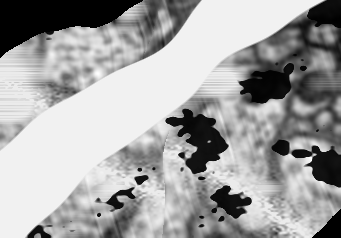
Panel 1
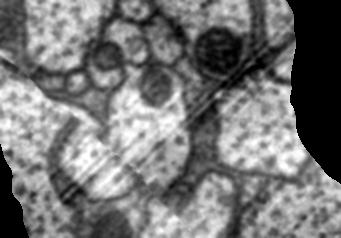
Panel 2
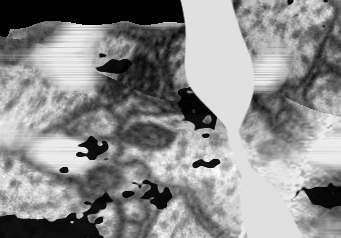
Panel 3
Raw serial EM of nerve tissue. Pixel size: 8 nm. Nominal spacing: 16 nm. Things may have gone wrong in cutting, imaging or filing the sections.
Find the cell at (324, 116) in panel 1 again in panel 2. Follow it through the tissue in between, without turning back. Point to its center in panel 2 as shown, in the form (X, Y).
(76, 82)

